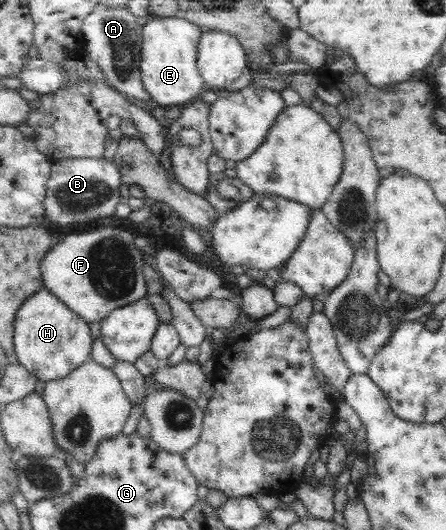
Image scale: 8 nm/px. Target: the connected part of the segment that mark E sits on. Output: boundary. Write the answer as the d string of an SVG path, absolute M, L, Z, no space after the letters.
M178 16L160 17L148 21L144 30L143 83L156 104L188 106L199 100L208 85L199 67L199 46L204 34L200 25Z

